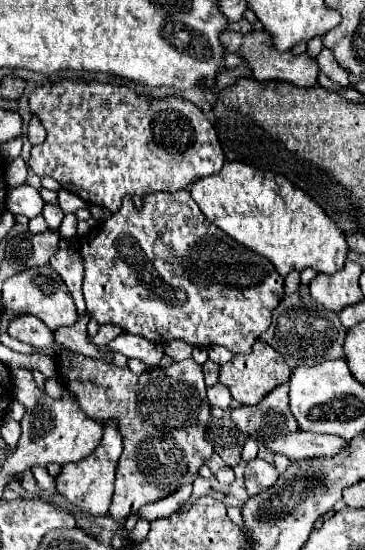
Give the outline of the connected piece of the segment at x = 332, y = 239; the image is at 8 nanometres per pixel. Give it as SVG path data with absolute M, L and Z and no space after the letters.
M230 161L224 163L220 173L196 181L190 193L210 223L252 251L268 257L284 277L292 269L302 271L306 267L332 275L338 273L348 259L344 233L328 221L316 201L294 187L286 177Z

